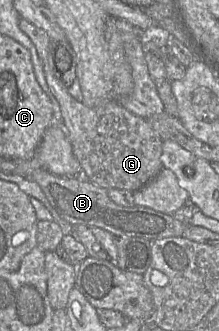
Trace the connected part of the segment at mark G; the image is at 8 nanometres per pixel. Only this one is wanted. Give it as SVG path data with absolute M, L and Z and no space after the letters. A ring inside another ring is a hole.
M24 18L19 19L19 27L37 50L47 84L60 105L60 123L67 132L73 154L81 165L84 177L106 190L124 189L131 192L153 180L163 169L160 160L163 140L149 122L125 109L118 100L103 100L93 107L88 107L74 99L49 66L51 39L48 34Z

